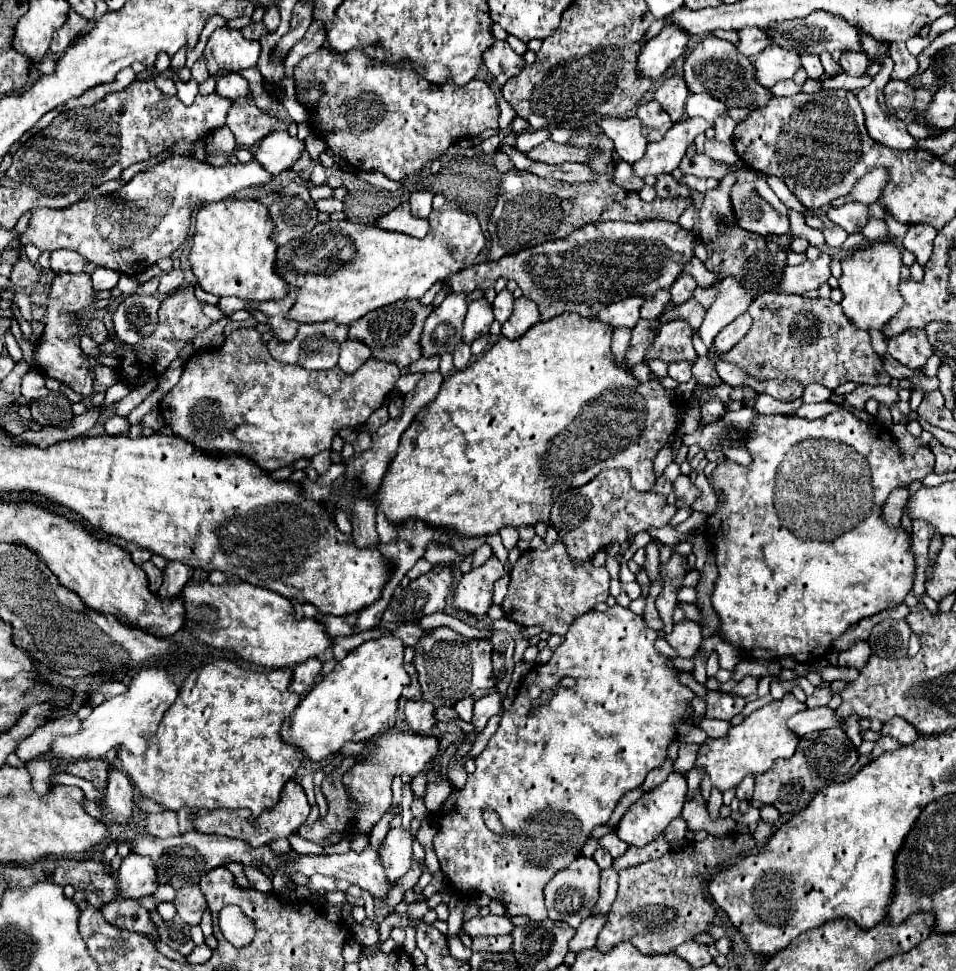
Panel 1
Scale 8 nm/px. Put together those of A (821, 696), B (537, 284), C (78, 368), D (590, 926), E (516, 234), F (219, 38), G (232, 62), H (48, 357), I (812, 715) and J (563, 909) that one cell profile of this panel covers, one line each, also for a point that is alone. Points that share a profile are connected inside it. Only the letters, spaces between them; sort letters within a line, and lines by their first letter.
A
B
C H
D
E
F G
I
J

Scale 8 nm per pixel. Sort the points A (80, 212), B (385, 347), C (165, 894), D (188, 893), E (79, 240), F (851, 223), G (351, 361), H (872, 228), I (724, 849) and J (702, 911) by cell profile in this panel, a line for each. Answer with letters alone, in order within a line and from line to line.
A E
B
C
D
F
G
H
I J

